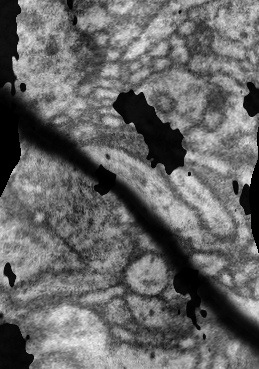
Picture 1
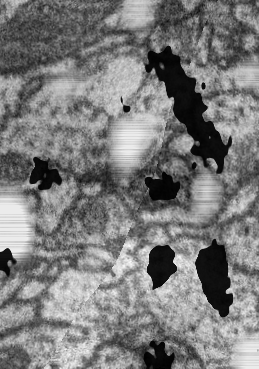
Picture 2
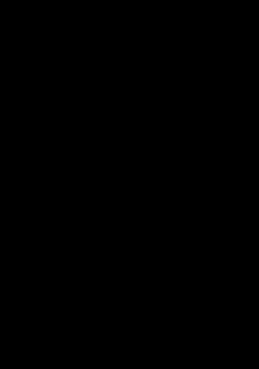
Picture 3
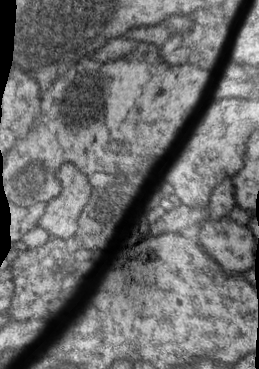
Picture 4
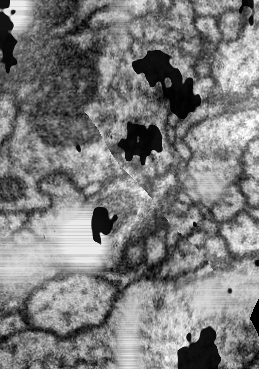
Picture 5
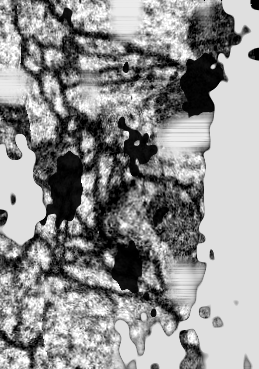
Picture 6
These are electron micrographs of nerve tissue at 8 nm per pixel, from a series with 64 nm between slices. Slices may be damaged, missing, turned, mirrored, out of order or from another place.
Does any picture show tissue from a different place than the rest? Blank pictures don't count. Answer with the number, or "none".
1

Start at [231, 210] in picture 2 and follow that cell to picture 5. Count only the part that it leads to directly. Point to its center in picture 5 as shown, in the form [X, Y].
[187, 254]

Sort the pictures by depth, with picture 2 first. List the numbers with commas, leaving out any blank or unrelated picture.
2, 4, 5, 6

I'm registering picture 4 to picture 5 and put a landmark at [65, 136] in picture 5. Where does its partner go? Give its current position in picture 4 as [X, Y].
[70, 133]

